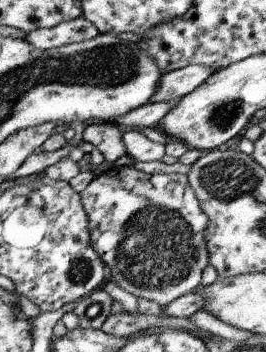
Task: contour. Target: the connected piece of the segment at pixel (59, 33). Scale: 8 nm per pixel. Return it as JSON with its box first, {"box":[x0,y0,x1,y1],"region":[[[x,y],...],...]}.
{"box":[25,16,97,50],"region":[[[84,16],[68,21],[61,21],[51,28],[36,28],[32,32],[25,33],[25,38],[36,49],[47,50],[71,43],[86,41],[96,37],[97,29]]]}

